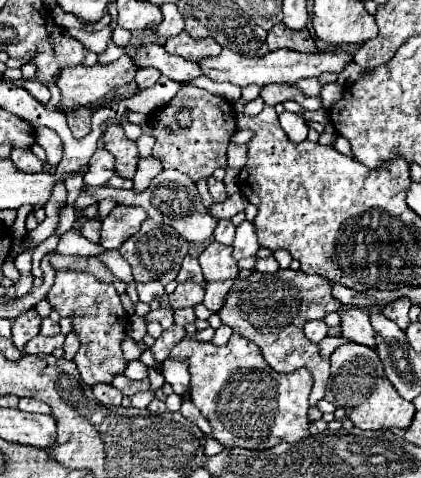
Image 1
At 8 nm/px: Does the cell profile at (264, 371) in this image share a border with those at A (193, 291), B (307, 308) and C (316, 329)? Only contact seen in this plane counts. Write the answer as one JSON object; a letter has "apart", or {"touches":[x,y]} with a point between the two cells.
{"A":"apart","B":{"touches":[279,371]},"C":"apart"}

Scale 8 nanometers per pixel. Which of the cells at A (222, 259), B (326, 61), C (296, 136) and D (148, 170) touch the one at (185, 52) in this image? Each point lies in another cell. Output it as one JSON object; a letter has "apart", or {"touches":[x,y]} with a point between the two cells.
{"A":"apart","B":{"touches":[210,55]},"C":"apart","D":"apart"}

